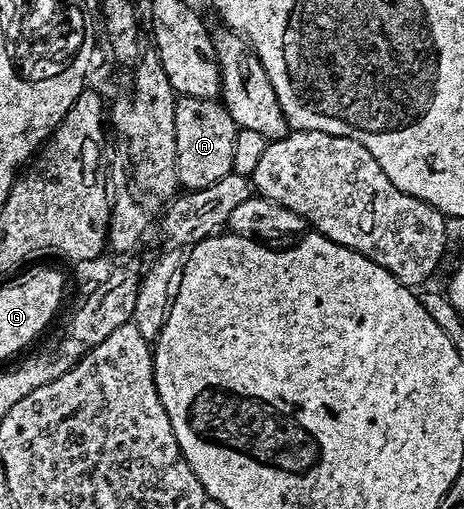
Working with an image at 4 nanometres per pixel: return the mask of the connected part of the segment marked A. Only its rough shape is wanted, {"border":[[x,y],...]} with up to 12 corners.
{"border":[[221,102],[174,104],[178,181],[187,192],[233,172],[240,128]]}

